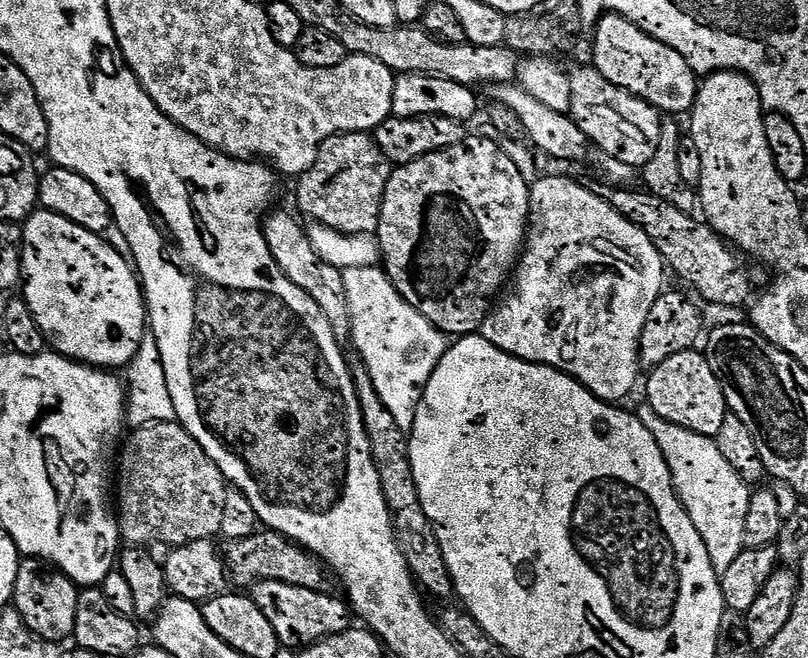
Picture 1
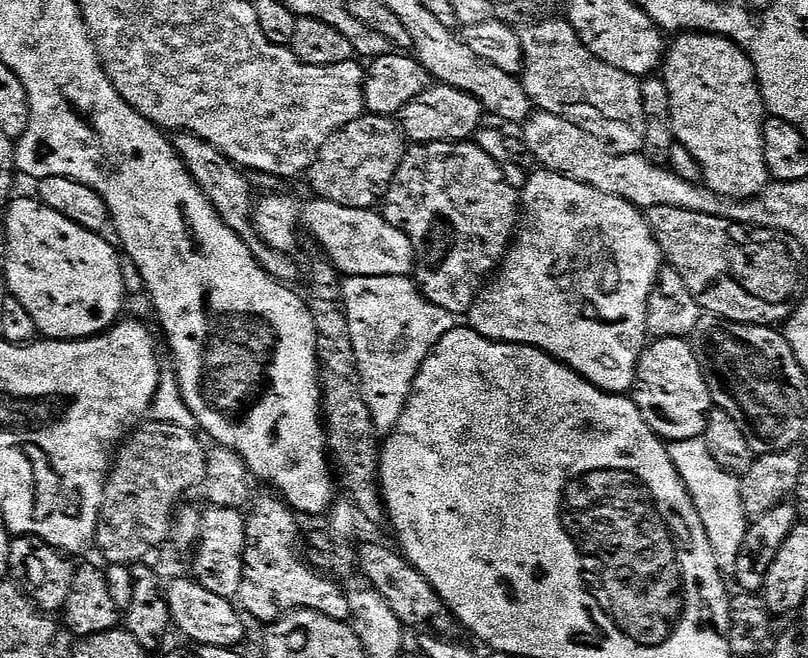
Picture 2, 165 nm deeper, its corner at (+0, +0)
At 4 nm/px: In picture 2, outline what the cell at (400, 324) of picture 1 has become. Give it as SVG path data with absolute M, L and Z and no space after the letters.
M349 276L343 286L364 401L377 433L391 434L420 368L437 342L458 327L458 316L427 300L412 276Z

